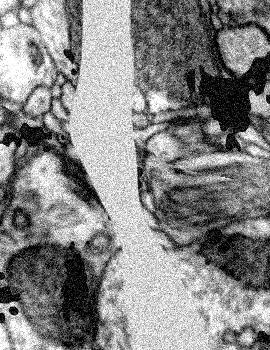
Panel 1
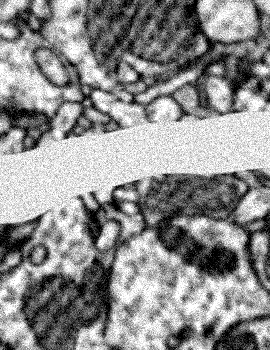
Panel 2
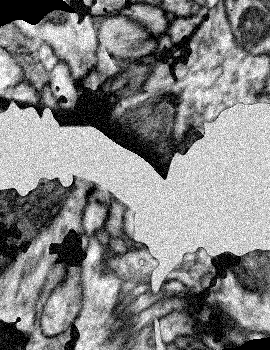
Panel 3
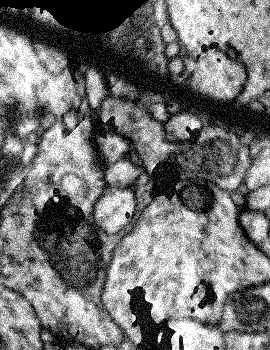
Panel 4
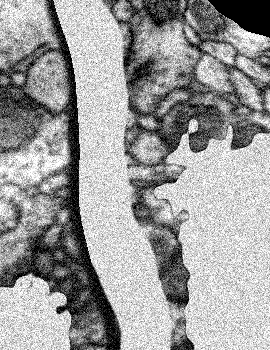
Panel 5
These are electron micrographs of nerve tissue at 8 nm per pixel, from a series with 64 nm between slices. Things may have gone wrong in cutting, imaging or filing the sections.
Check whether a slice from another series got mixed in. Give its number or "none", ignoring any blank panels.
none

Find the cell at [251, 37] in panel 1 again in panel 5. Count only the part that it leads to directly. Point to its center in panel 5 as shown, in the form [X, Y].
[53, 81]

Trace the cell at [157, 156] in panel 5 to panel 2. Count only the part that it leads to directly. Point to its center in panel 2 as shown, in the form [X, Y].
[163, 111]

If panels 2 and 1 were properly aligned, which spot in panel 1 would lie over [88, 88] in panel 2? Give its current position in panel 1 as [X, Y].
[60, 80]

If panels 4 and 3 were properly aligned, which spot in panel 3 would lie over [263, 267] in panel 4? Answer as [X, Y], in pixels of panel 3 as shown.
[213, 23]

